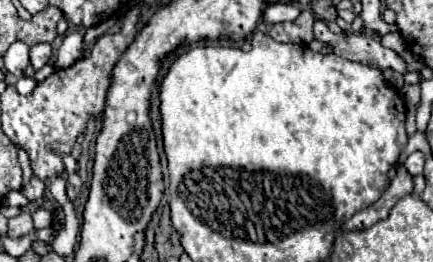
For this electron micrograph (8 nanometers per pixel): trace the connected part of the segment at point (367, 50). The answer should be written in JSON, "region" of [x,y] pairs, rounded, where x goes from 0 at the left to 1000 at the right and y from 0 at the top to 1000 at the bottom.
{"region":[[[730,76],[730,145],[771,176],[771,198],[790,221],[841,237],[855,252],[868,252],[878,267],[905,260],[924,282],[938,275],[938,237],[924,206],[915,206],[901,183],[887,183],[873,153],[845,130],[818,130],[818,122],[794,122],[794,130],[771,130],[758,115],[758,99],[744,76]]]}

